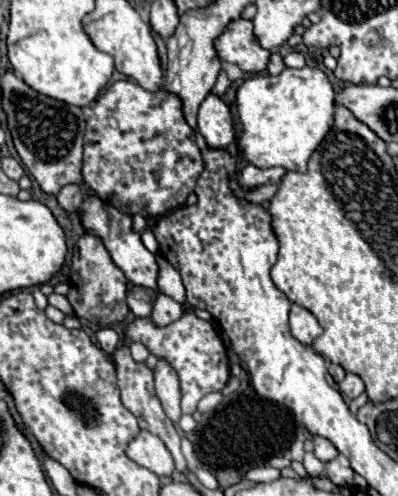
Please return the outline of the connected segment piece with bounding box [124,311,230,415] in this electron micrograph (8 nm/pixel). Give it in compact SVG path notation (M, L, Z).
M184 311L178 321L166 327L154 325L150 317L134 319L130 325L126 325L124 333L130 341L142 343L152 355L164 355L164 359L174 367L178 377L184 379L184 413L188 415L196 411L196 405L204 395L220 391L230 377L226 347L220 335L212 327L212 323L196 317L192 311Z

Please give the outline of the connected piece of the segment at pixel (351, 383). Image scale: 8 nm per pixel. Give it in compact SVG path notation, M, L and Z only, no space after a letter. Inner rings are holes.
M346 373L346 377L340 381L340 393L346 395L348 399L358 397L362 391L364 391L364 383L362 383L362 379L360 379L358 375L354 375L354 373Z

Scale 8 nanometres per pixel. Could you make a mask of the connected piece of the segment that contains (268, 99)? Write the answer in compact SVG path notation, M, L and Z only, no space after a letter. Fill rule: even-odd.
M286 67L278 77L254 75L238 89L236 106L242 121L240 151L256 167L280 165L304 173L310 155L334 125L334 87L316 67Z

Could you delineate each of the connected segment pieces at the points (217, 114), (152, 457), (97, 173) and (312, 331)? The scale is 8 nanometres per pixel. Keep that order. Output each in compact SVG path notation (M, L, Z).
M210 93L198 111L198 133L212 149L226 149L234 141L234 125L228 105Z
M140 431L136 439L128 445L128 457L150 469L158 477L170 477L174 471L174 459L164 443L150 431Z
M122 79L122 81L112 83L112 85L94 101L92 109L94 109L94 115L86 121L86 133L84 133L84 159L82 159L82 179L84 179L84 183L90 185L92 191L94 191L100 199L104 199L104 203L108 203L108 205L112 205L112 207L116 207L118 211L124 211L124 213L128 213L128 215L140 213L140 215L144 215L144 217L158 217L158 215L164 215L164 213L168 213L168 211L172 211L172 209L184 205L186 199L188 199L188 195L194 191L196 181L198 181L198 175L200 175L200 171L202 171L202 155L200 155L200 149L198 149L196 139L194 139L194 129L192 129L192 127L186 123L186 119L184 119L180 97L174 95L174 93L168 93L168 91L164 91L164 89L158 89L158 91L154 91L154 93L150 93L150 91L142 89L136 81L132 81L132 79Z
M292 305L290 309L290 329L292 329L292 335L306 345L310 345L322 333L318 319L300 305Z

